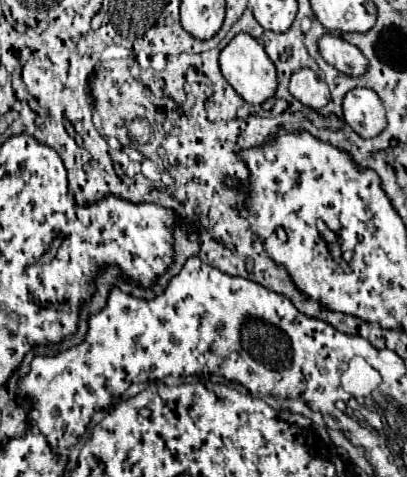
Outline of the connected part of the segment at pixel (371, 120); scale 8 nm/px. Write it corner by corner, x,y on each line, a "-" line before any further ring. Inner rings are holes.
355,87
343,99
343,113
349,127
361,137
377,137
387,127
385,107
369,87

